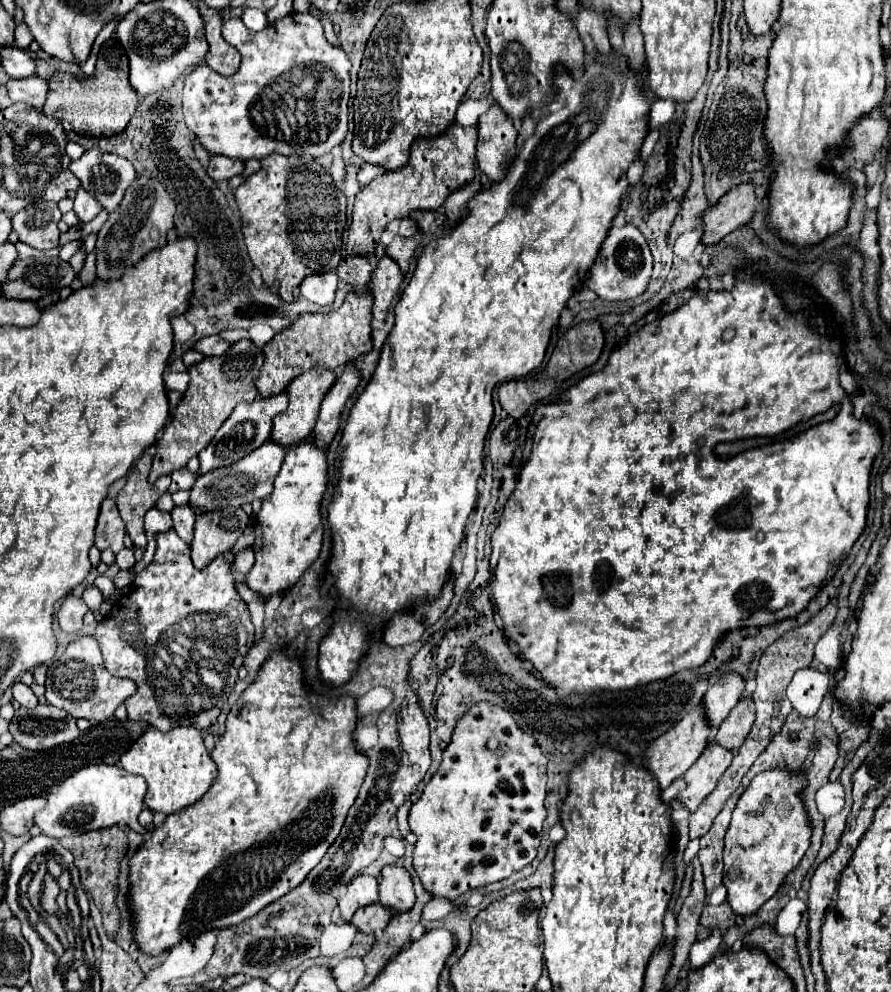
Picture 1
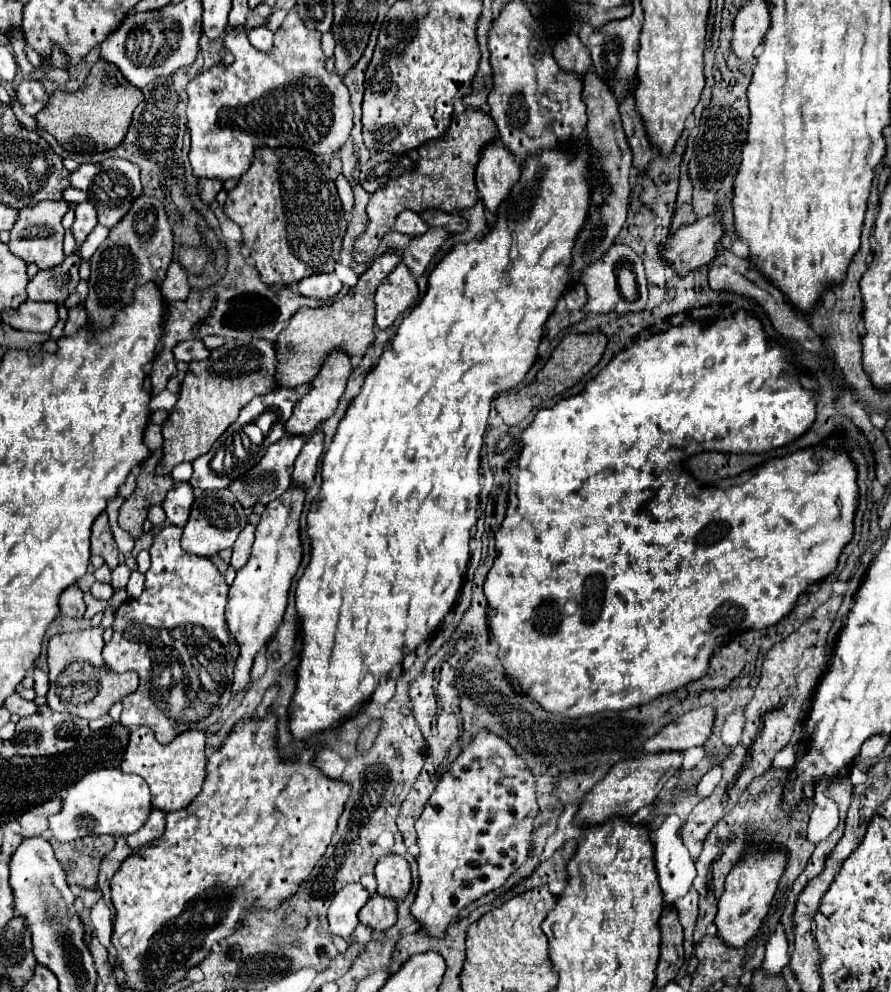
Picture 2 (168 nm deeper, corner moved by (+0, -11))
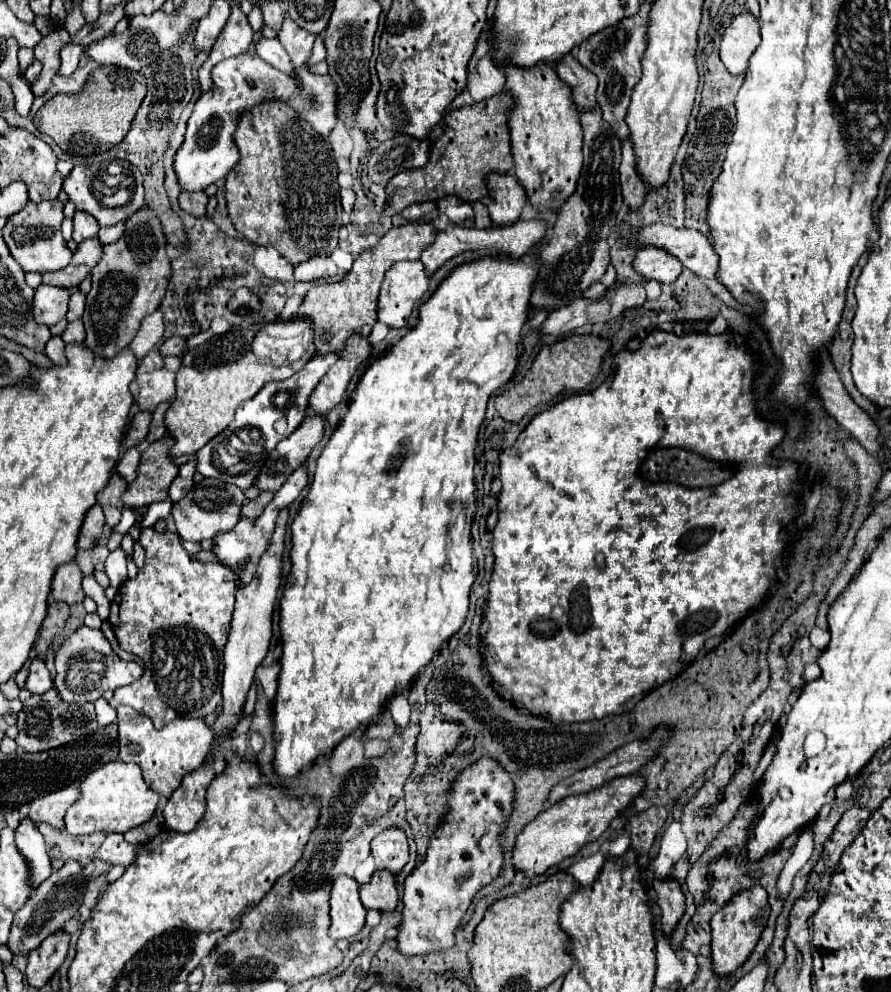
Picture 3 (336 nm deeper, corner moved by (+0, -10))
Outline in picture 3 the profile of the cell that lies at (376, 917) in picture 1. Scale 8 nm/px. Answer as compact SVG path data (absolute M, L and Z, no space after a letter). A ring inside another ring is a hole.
M378 870L372 876L372 882L360 886L360 898L366 910L390 912L396 908L398 892L396 892L396 878L388 870Z

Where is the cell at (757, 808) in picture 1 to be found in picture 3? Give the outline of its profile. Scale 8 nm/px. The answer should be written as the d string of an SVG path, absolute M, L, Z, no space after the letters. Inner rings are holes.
M752 886L750 890L738 892L720 912L712 916L712 960L716 974L730 974L746 962L756 942L760 940L762 930L766 928L768 916L768 892L762 886Z

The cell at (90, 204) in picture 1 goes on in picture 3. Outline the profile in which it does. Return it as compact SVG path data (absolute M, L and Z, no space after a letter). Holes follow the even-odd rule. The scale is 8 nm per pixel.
M76 210L76 214L74 214L74 234L72 234L72 238L76 242L84 242L88 238L94 238L98 228L100 226L98 226L94 216L90 216L90 214L82 212L82 210Z

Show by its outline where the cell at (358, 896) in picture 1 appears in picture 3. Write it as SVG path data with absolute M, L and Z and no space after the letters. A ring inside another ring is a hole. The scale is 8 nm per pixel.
M338 876L332 884L330 896L330 938L352 938L364 926L366 910L360 902L360 884L350 876Z

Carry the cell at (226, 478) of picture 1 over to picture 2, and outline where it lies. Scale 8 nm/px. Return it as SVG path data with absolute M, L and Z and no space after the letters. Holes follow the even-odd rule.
M286 435L284 439L280 439L278 443L268 447L266 455L262 457L262 461L256 467L252 467L242 479L236 479L230 485L230 491L234 491L234 495L238 495L238 501L242 503L242 507L254 507L258 501L268 505L270 501L278 499L284 491L288 491L288 487L292 485L294 461L308 439L310 439L310 435Z

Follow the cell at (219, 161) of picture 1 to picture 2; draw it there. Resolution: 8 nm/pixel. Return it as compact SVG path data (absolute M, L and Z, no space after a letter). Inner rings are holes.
M200 179L198 181L198 197L208 205L216 199L216 193L220 189L222 189L222 181L216 181L216 179Z

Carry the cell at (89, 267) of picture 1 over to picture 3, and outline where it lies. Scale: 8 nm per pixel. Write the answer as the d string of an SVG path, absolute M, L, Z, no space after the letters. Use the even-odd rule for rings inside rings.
M74 290L70 294L70 304L68 304L68 314L66 314L66 320L72 322L72 320L78 320L84 312L84 292L80 290Z

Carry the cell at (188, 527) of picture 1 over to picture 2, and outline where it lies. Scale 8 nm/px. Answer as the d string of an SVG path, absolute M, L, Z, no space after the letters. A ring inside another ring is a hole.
M180 483L178 487L172 487L162 503L162 509L166 511L166 517L172 525L182 527L186 523L186 515L190 515L190 503L192 503L192 485Z

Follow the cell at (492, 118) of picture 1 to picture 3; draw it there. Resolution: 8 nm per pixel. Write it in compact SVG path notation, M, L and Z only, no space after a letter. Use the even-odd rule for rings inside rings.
M492 172L486 176L486 188L490 196L488 212L494 226L506 226L520 218L522 206L526 202L526 190L516 176Z

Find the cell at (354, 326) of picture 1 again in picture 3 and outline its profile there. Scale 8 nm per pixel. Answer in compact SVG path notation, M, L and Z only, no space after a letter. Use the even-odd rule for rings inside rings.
M406 224L400 228L392 228L376 248L362 252L356 260L352 270L346 274L344 280L336 284L320 284L314 286L304 302L298 308L296 318L310 318L314 326L314 346L318 354L336 354L344 348L344 342L352 334L360 334L368 338L372 326L376 324L376 300L380 292L380 284L384 280L384 272L400 262L400 260L418 260L420 252L426 244L434 240L436 232L430 224Z

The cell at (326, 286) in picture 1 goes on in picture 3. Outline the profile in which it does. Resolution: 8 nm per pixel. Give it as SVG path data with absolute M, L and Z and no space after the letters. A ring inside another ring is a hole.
M310 258L294 268L294 278L298 282L310 280L328 280L336 276L336 266L330 258Z

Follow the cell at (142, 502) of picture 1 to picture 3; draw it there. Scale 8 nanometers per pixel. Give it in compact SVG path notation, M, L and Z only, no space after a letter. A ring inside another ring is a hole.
M164 436L146 448L140 460L138 478L128 484L128 490L122 494L122 502L132 508L146 508L152 502L168 498L168 486L178 474L178 466L168 456L172 438Z

